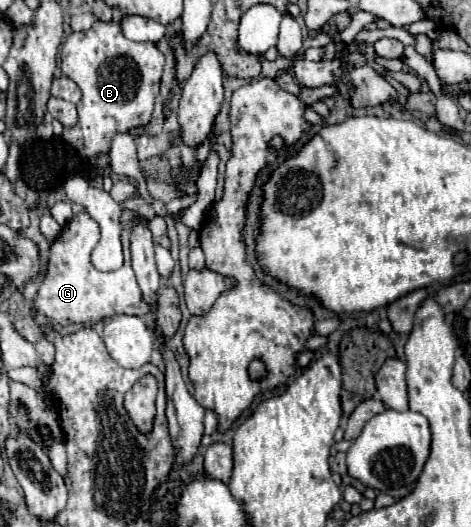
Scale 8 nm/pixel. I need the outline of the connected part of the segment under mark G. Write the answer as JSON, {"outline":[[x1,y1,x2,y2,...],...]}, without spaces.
{"outline":[[124,209,122,211,122,247,124,247,124,265,116,271,102,273,94,269,90,263,90,251,96,247,100,239,98,223,82,211,80,215,72,217,72,221,62,229,60,237,50,247,48,257,48,273,44,283,38,289,34,307,46,315,48,319,58,319,60,323,96,323,104,317,112,315,146,315,148,305,142,301,140,287,136,283,136,275,130,267,130,251,128,251,128,235,130,225,136,217,136,211]]}

